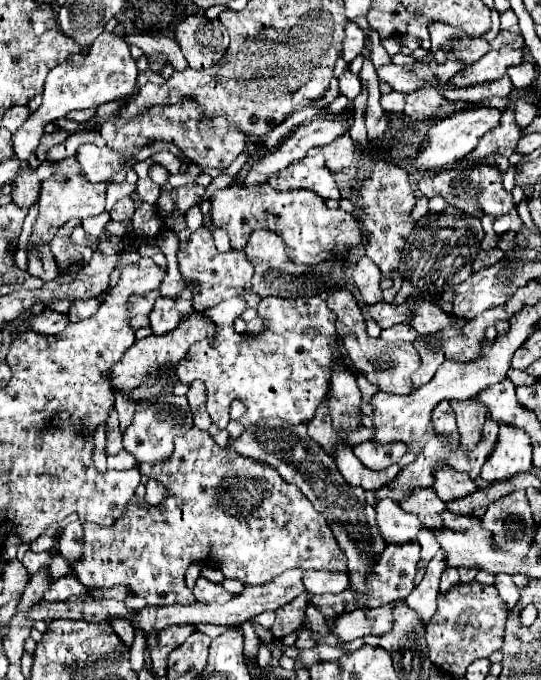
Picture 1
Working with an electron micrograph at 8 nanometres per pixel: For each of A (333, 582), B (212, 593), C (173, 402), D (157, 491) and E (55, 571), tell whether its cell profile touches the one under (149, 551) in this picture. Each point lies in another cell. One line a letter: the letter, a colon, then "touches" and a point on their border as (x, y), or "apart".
A: touches (325, 569)
B: touches (194, 595)
C: touches (170, 453)
D: touches (165, 498)
E: touches (69, 567)

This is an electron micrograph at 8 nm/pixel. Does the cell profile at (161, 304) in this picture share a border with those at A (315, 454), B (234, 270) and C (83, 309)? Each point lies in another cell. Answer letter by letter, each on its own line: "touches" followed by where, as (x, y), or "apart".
A: apart
B: touches (192, 300)
C: apart

